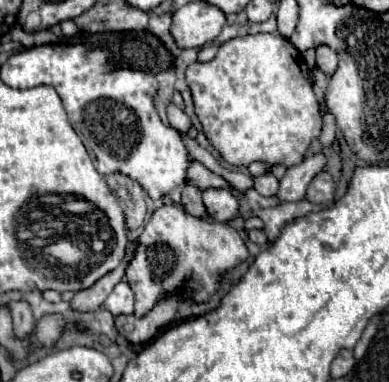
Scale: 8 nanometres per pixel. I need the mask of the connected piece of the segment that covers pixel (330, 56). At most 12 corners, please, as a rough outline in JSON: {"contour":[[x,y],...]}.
{"contour":[[330,47],[316,49],[316,63],[328,77],[338,69],[338,55]]}

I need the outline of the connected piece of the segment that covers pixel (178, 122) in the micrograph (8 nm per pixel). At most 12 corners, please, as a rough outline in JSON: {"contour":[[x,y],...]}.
{"contour":[[168,103],[166,115],[182,135],[190,129],[190,119],[174,103]]}

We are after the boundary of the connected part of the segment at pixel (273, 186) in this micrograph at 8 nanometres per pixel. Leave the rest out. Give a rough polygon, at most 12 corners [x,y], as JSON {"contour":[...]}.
{"contour":[[272,173],[254,177],[254,189],[264,197],[278,193]]}

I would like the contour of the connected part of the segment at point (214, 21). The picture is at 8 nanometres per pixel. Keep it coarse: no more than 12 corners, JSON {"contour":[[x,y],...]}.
{"contour":[[204,1],[180,7],[170,33],[180,49],[218,37],[226,15]]}

